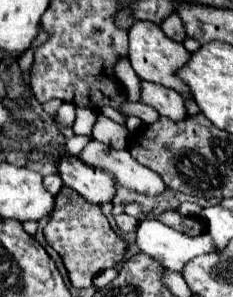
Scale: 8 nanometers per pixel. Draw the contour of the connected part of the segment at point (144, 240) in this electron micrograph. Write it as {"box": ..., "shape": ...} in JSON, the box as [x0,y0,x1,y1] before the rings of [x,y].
{"box":[134,220,212,270],"shape":[[[142,220],[134,244],[140,252],[148,254],[162,266],[170,270],[182,270],[184,262],[198,254],[212,252],[212,240],[208,234],[202,234],[200,238],[192,238],[186,234],[180,234],[178,230],[158,222],[158,220]]]}

